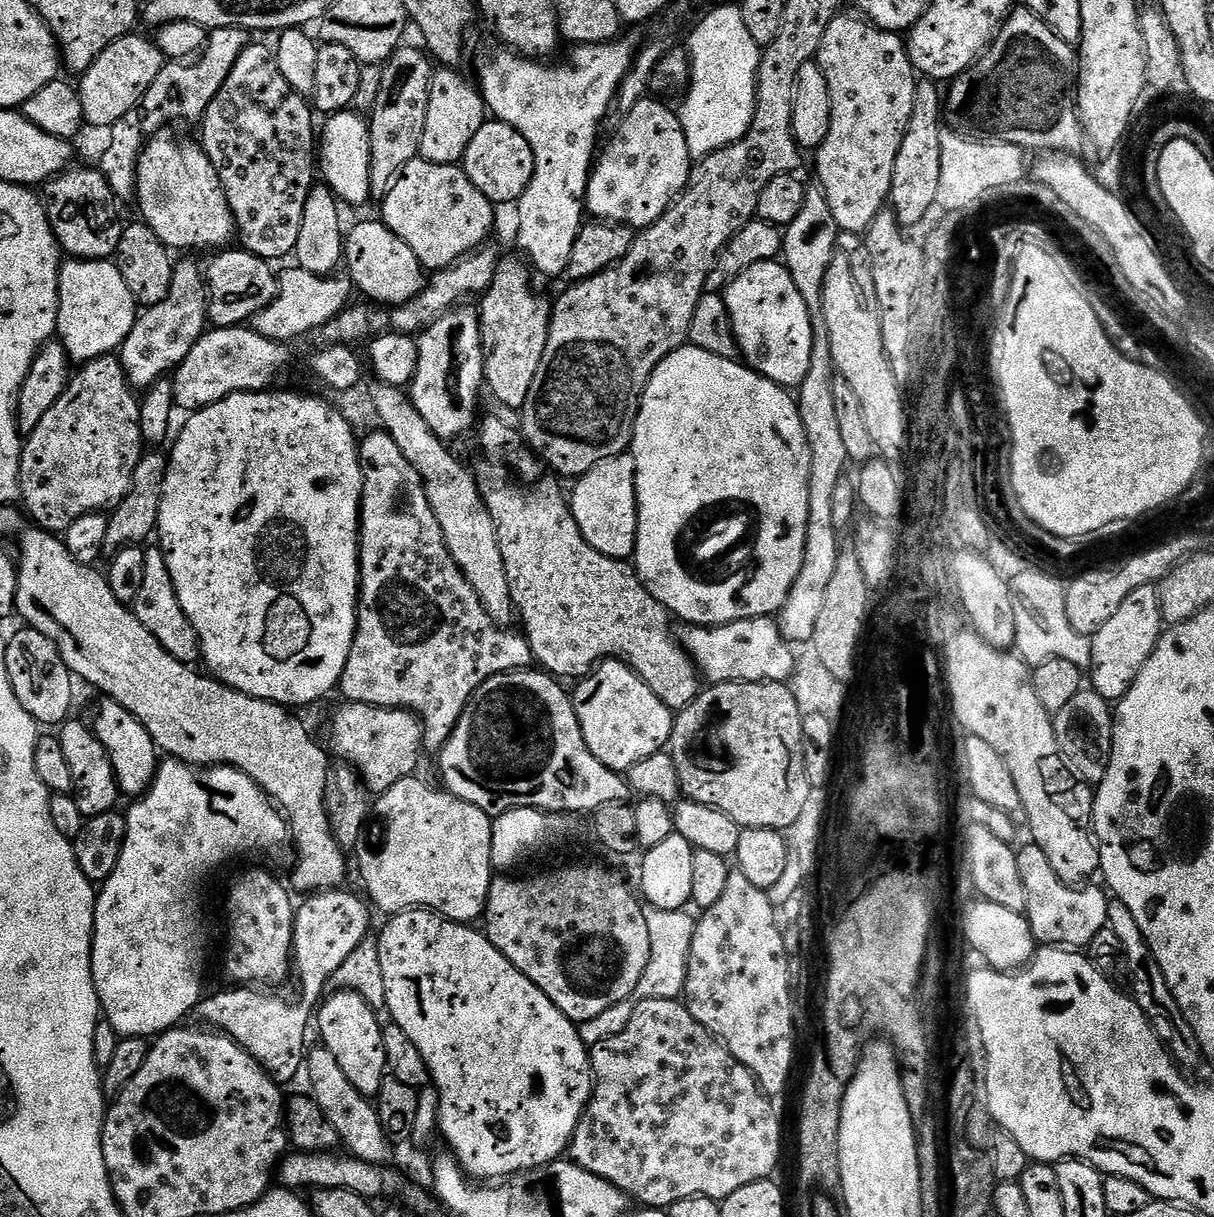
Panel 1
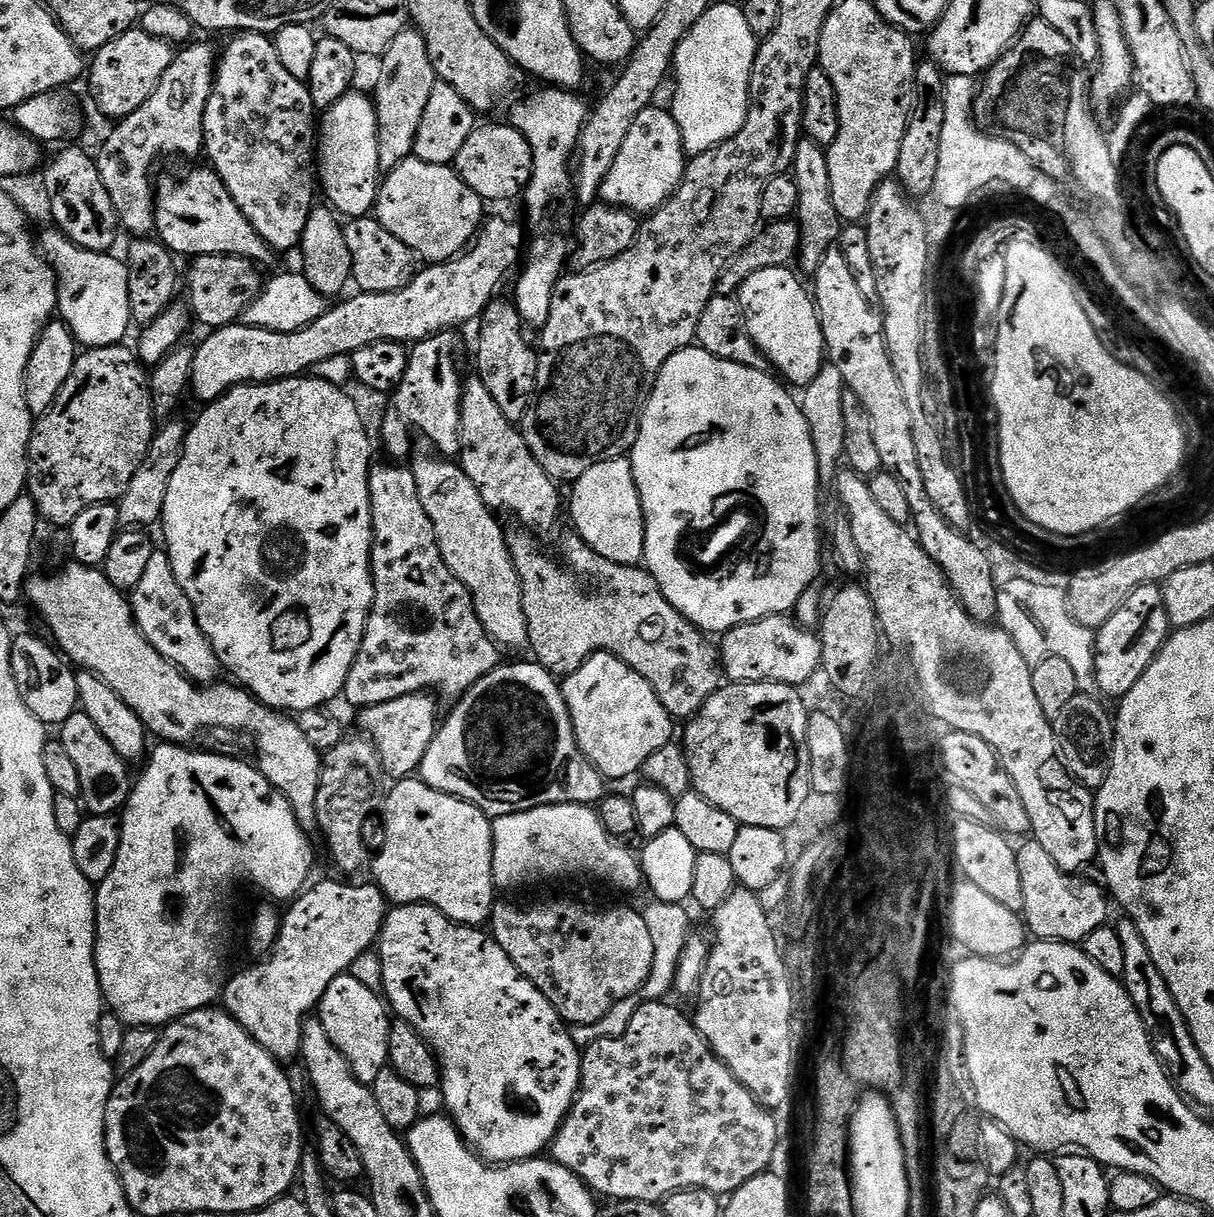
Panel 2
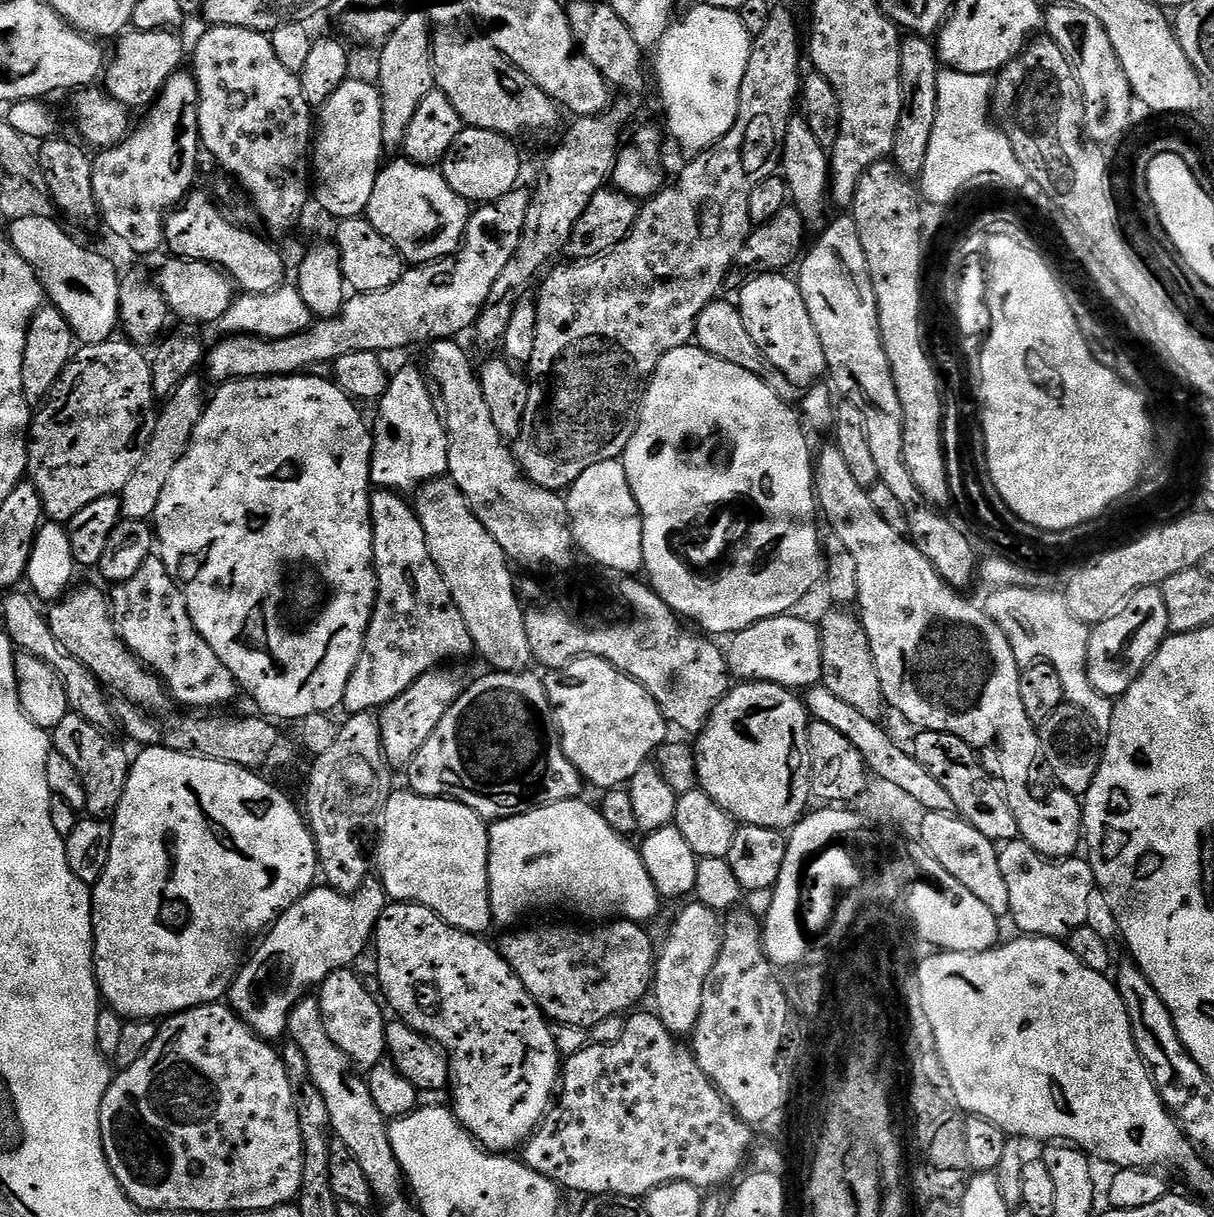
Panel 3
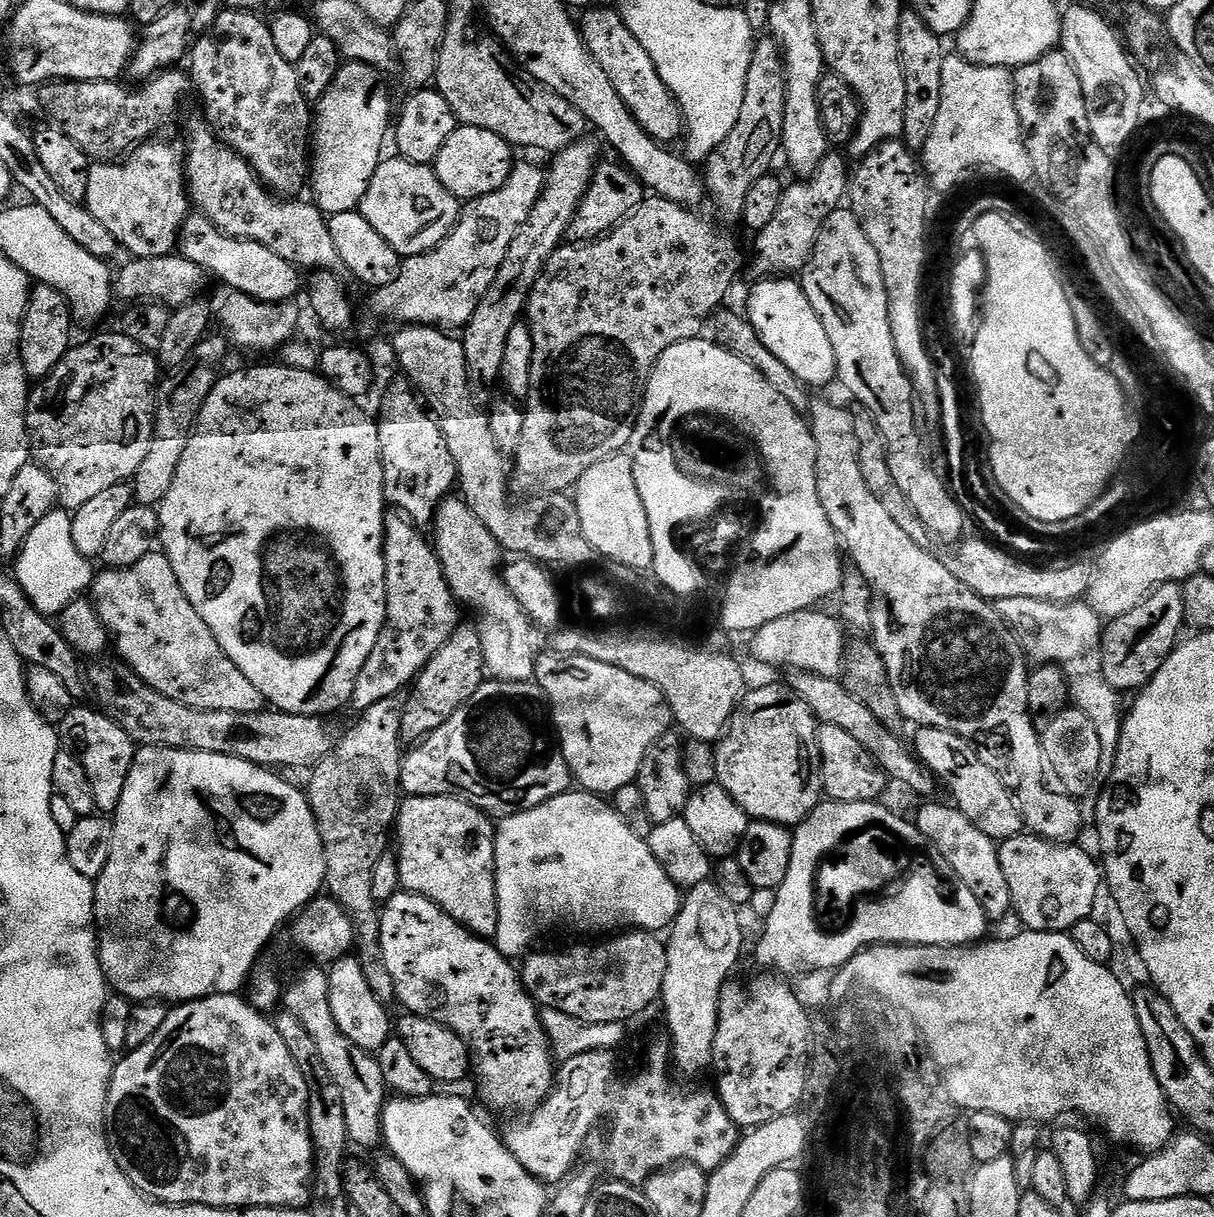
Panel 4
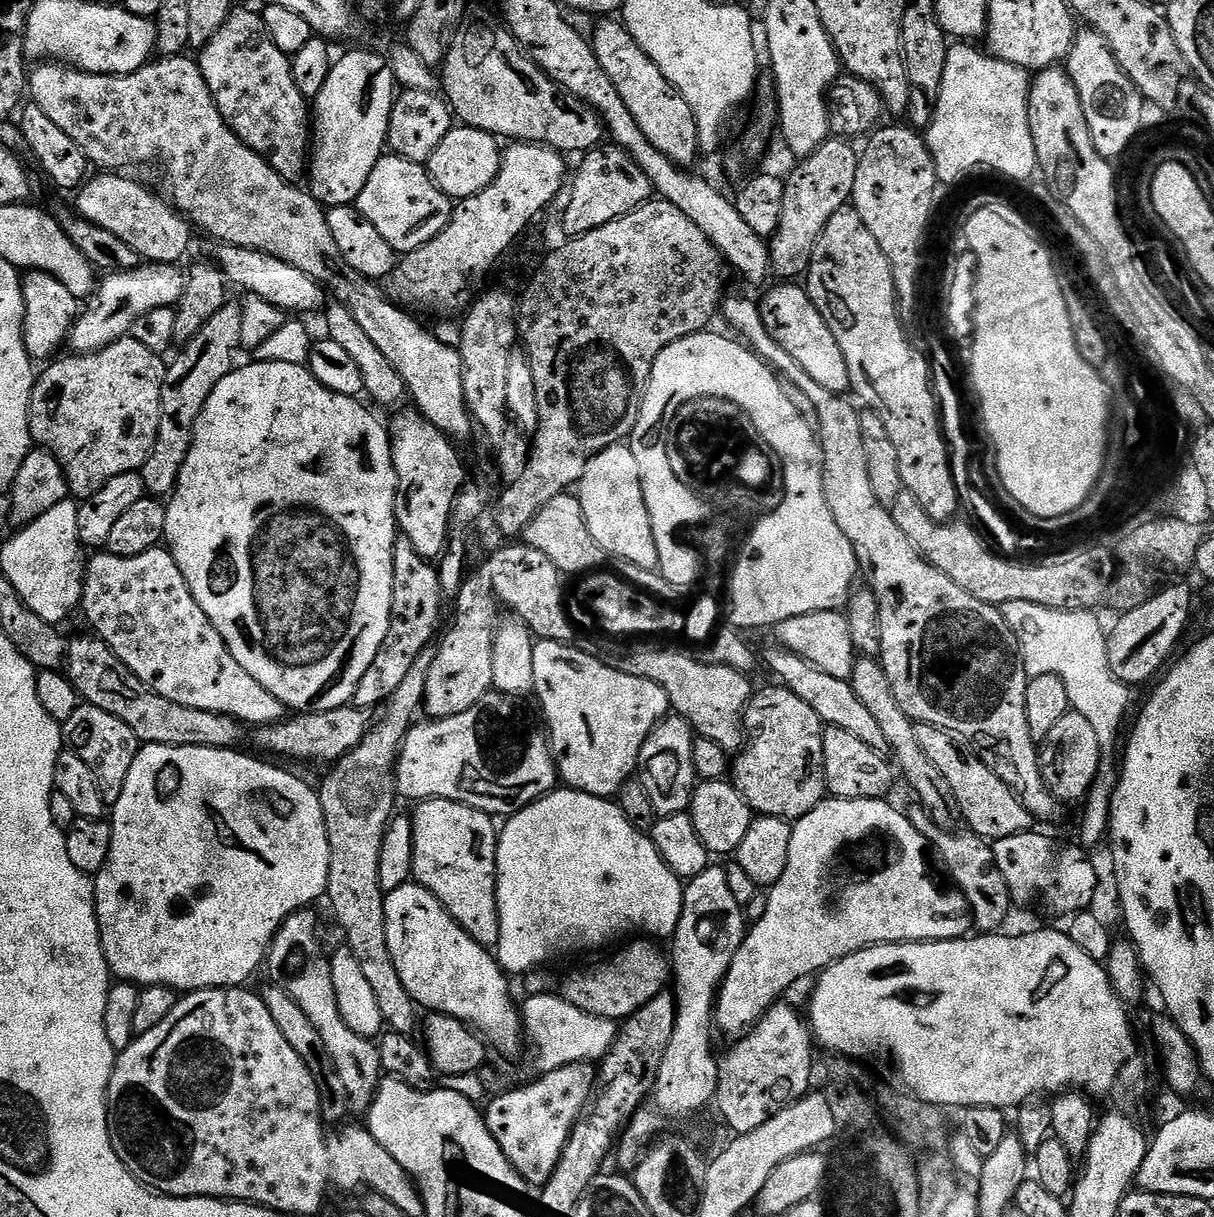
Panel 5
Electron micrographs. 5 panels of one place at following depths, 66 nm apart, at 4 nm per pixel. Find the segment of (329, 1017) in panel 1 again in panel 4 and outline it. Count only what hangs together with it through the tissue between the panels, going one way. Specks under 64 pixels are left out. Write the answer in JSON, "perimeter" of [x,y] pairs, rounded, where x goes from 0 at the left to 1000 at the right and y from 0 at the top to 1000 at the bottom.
{"perimeter":[[[292,785],[283,786],[276,790],[270,799],[272,807],[272,830],[275,830],[275,840],[278,840],[278,846],[292,856],[292,859],[301,861],[303,864],[312,865],[313,860],[324,854],[323,838],[320,836],[317,823],[311,821],[308,813],[305,813],[305,807],[301,807],[301,800],[298,800],[298,793]]]}

